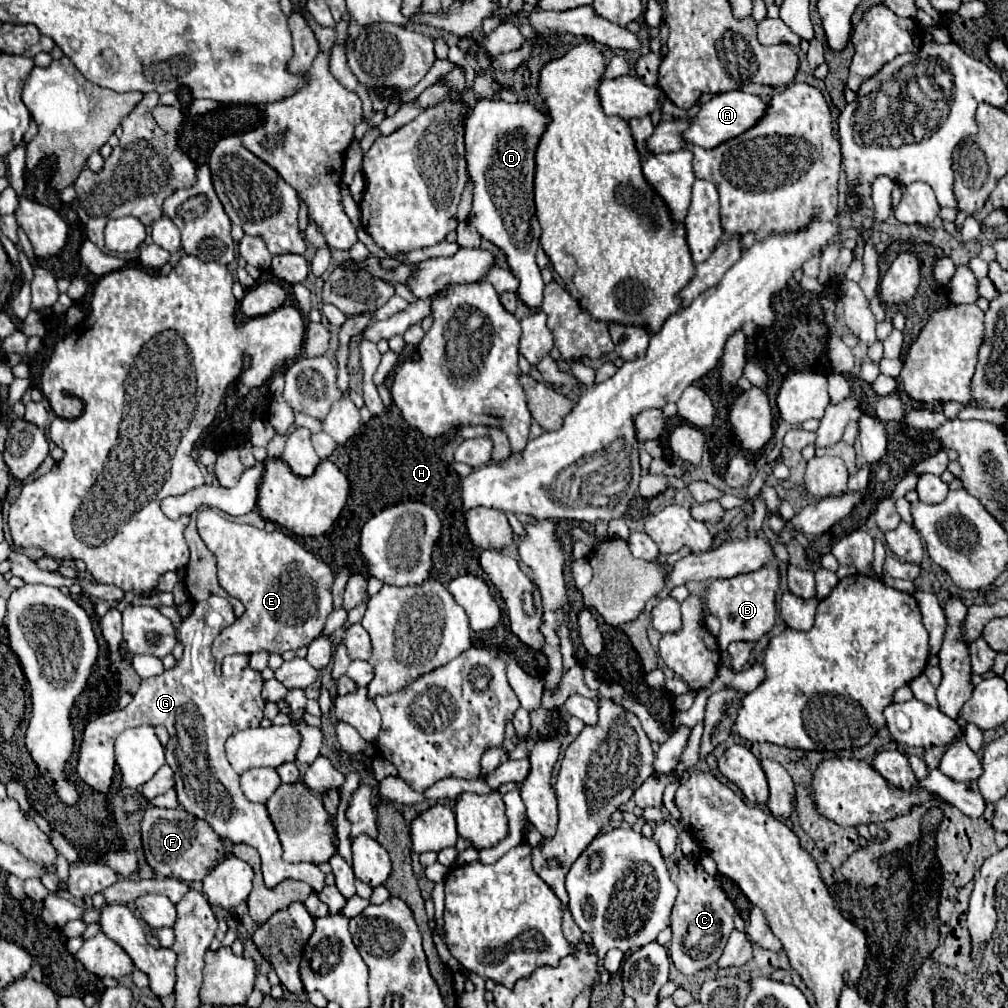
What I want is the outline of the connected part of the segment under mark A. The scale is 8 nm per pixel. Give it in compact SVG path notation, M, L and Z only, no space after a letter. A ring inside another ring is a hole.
M741 90L717 94L713 100L705 102L701 106L699 114L691 120L691 128L683 132L683 138L689 144L697 144L707 150L715 148L715 146L723 144L725 140L731 140L733 136L739 136L741 132L747 132L749 128L753 128L753 124L757 124L757 120L761 120L761 116L765 116L765 108L769 108L769 102L755 94L747 94Z

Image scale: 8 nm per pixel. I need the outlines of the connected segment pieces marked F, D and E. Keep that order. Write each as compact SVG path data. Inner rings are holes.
M149 806L141 820L141 836L145 858L153 866L153 870L161 876L179 878L183 882L201 882L203 876L217 866L225 856L231 854L227 840L221 840L213 828L209 828L207 820L201 820L185 808L155 808Z
M503 100L471 102L469 116L465 118L467 172L475 182L469 220L483 238L507 254L511 272L521 282L517 294L533 310L541 308L545 286L541 280L541 270L535 262L541 230L533 204L533 174L535 148L547 122L547 112L537 112L527 102L509 104Z
M203 508L199 512L197 530L209 550L217 554L217 578L221 588L225 588L229 596L241 600L245 606L245 616L237 618L233 626L223 629L212 644L211 650L216 662L215 674L221 674L222 660L227 654L255 654L259 650L283 654L285 650L297 650L301 646L307 646L313 638L323 632L325 620L333 612L333 570L329 564L315 558L311 552L307 552L293 538L285 536L281 530L265 532L249 524L229 522L211 508Z

